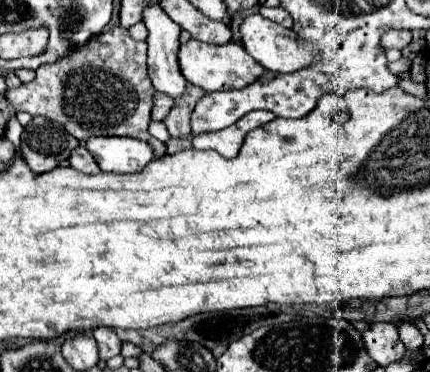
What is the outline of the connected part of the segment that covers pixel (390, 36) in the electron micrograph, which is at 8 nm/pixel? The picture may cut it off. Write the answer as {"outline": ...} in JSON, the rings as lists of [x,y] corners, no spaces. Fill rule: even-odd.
{"outline":[[[391,29],[387,31],[383,37],[381,37],[381,45],[385,49],[389,47],[395,47],[395,49],[403,49],[405,45],[409,45],[413,39],[413,33],[411,31],[399,31],[399,29]]]}

